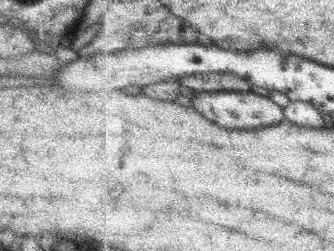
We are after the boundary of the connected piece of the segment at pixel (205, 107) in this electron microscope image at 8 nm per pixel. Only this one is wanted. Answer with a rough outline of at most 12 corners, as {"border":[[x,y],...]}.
{"border":[[200,93],[200,113],[228,129],[258,129],[286,120],[272,97]]}

